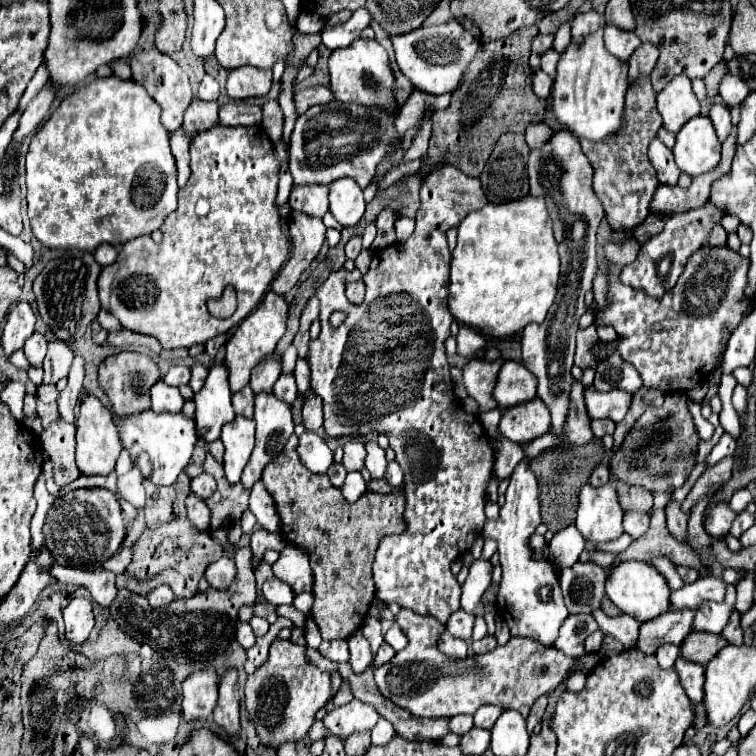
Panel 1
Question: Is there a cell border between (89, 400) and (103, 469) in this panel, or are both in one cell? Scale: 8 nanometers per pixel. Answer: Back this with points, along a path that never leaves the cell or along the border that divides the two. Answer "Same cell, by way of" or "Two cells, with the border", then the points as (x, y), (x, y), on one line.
Same cell, by way of (94, 451)

